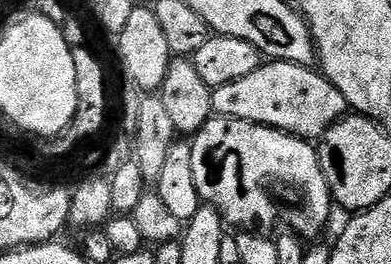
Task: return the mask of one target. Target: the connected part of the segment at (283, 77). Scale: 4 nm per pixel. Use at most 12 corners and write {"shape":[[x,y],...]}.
{"shape":[[269,60],[212,113],[320,140],[346,117],[313,66]]}

